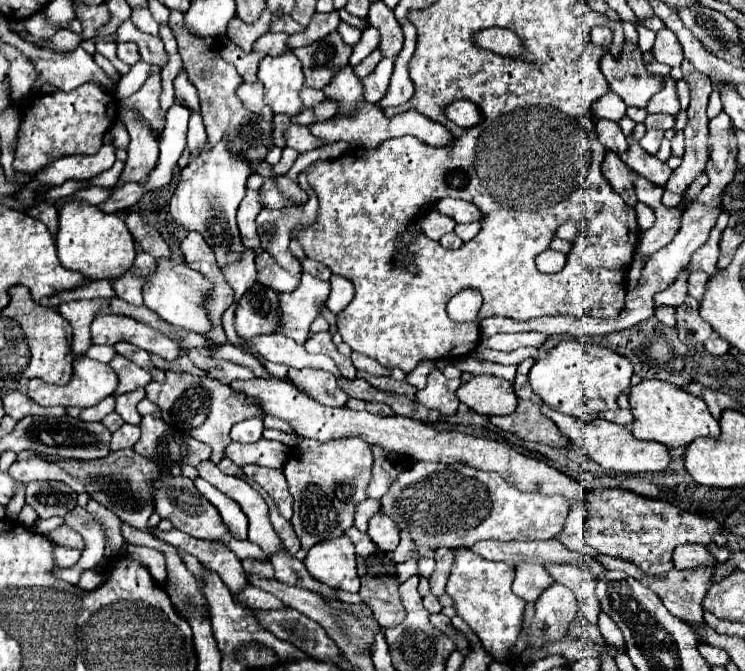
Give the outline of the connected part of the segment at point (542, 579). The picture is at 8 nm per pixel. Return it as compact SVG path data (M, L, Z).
M519 563L515 571L517 575L513 581L513 593L525 601L537 601L543 589L547 589L553 583L549 573L539 563Z

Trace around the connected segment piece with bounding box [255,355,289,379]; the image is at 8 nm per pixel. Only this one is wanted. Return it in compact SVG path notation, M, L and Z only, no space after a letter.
M255 355L261 363L263 363L263 367L267 369L267 373L271 375L271 377L277 377L277 379L281 379L281 377L287 377L287 371L289 371L289 367L287 365L277 365L277 363L267 363L263 357L259 357L259 355Z

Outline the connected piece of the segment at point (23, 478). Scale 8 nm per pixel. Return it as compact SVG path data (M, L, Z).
M33 457L27 461L15 461L9 469L9 473L19 479L21 483L29 481L63 481L67 483L75 493L85 493L85 485L81 479L75 479L67 471L63 471L57 463L49 463L41 457Z

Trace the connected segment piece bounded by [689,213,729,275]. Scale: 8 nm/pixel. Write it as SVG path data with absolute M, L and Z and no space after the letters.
M721 213L715 227L711 229L711 235L707 239L707 243L703 243L703 247L699 247L699 251L695 251L695 255L691 257L689 269L691 271L705 271L707 275L715 275L717 273L717 255L719 255L719 237L721 231L727 227L727 213Z

